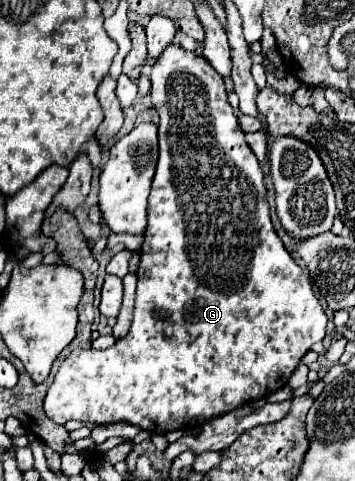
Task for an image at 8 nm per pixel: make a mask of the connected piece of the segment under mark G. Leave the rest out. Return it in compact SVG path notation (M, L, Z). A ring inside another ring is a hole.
M172 44L168 46L168 50L164 50L156 66L152 66L150 80L152 80L152 106L160 114L160 124L158 124L160 158L152 182L152 192L148 198L148 226L144 232L144 244L140 248L140 268L136 272L138 292L136 292L134 322L130 334L118 340L112 348L74 350L62 362L60 370L54 376L52 386L48 388L48 396L44 398L44 414L56 424L66 424L68 420L92 422L100 426L114 422L128 422L152 434L166 434L170 430L188 430L194 426L202 426L204 422L208 422L208 418L226 414L242 404L250 404L252 400L266 398L268 394L282 388L288 382L290 374L296 370L296 366L300 364L302 356L310 350L310 346L326 336L328 318L322 310L322 304L314 296L310 278L300 270L300 266L294 262L294 258L288 254L282 240L274 232L266 200L264 172L244 140L244 132L238 126L232 106L226 102L226 88L220 74L216 74L216 70L208 66L206 58L200 58L192 52L184 52L178 44ZM156 310L166 310L170 316L166 320L160 320Z

